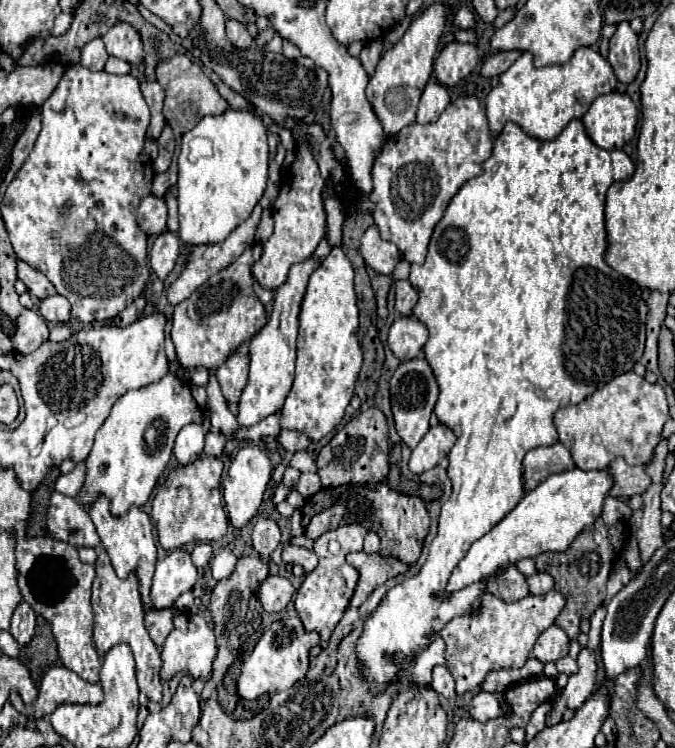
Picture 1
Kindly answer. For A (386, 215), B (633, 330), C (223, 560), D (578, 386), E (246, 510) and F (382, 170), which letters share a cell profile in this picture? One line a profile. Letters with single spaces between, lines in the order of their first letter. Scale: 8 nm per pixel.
A F
B D
C
E

